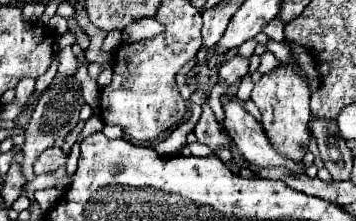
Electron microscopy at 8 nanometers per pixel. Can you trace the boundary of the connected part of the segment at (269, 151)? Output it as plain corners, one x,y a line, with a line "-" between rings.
230,101
224,105
224,125
230,133
230,137
236,141
238,149
242,151
244,159
250,165
258,167
286,167
294,173
304,173
306,165
292,161
284,155
280,155
274,145
270,143
264,127
260,121
256,121
238,101

